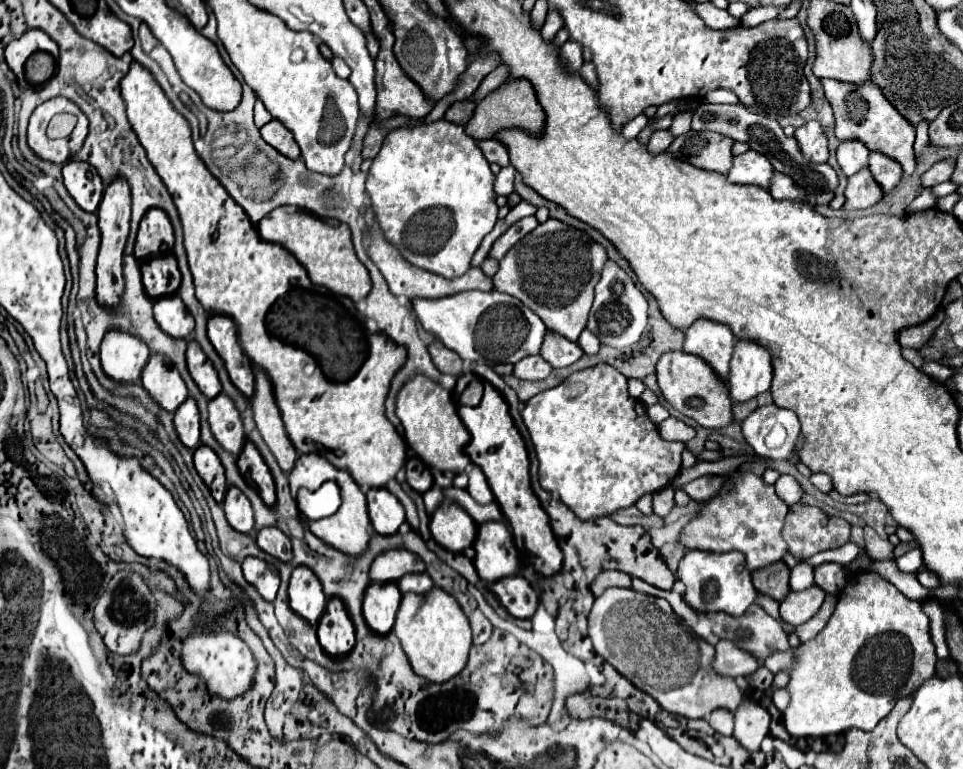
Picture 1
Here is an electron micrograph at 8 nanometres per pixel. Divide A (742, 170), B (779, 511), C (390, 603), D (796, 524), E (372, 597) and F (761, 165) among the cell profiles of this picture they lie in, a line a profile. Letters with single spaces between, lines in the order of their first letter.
A F
B
C E
D

